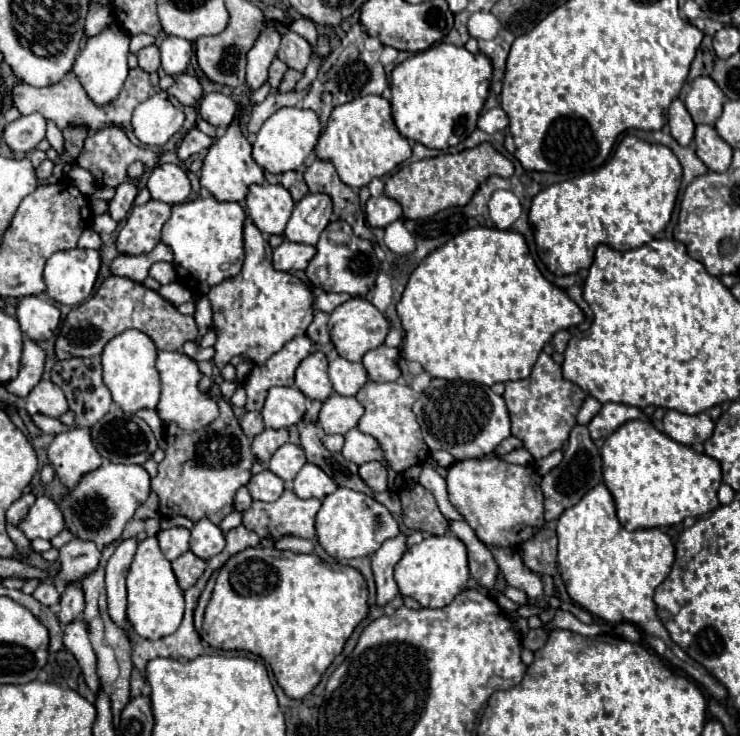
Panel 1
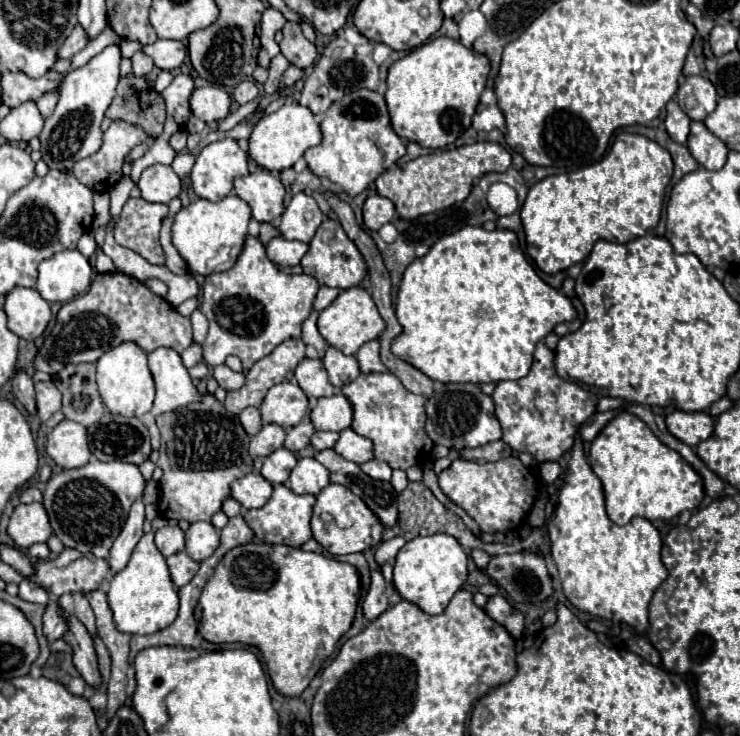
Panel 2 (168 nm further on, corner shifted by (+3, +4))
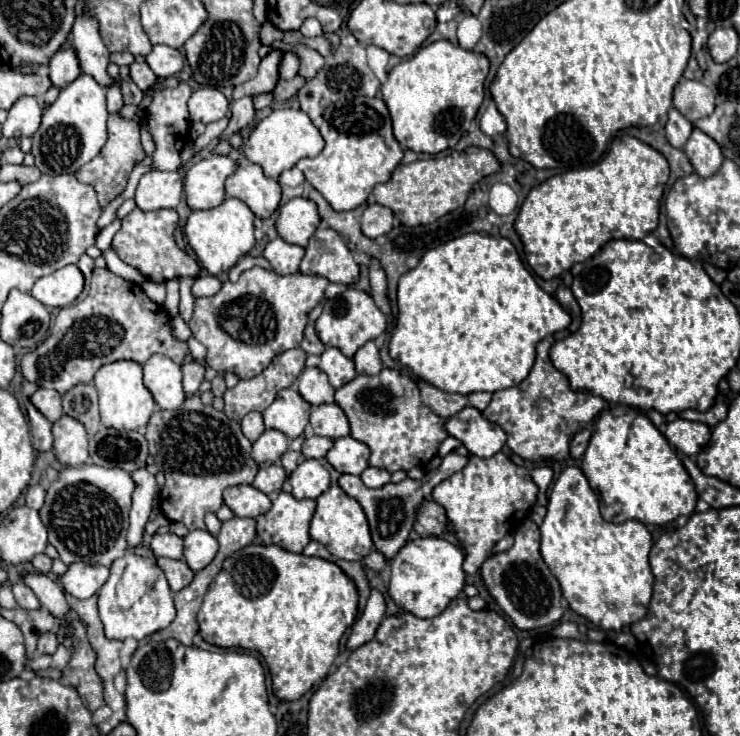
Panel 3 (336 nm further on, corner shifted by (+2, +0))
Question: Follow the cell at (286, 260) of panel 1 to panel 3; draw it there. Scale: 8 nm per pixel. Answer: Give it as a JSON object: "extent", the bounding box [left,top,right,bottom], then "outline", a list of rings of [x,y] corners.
{"extent":[263,238,305,276],"outline":[[[283,238],[271,240],[263,250],[263,256],[269,260],[273,272],[277,272],[281,276],[297,272],[303,254],[305,254],[305,250],[301,246],[287,244]]]}

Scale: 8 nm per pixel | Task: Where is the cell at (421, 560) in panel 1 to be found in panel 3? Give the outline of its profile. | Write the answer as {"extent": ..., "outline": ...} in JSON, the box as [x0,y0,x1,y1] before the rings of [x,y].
{"extent":[389,536,465,618],"outline":[[[437,536],[411,540],[391,560],[389,596],[397,606],[415,614],[417,618],[435,618],[463,590],[465,572],[461,566],[463,566],[463,552],[449,540]]]}

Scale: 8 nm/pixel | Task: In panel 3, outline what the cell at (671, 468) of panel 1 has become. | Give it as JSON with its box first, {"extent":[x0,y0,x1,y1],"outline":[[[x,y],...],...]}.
{"extent":[581,406,695,524],"outline":[[[631,406],[607,408],[593,424],[595,430],[583,454],[581,470],[597,492],[601,514],[607,522],[639,520],[643,524],[667,524],[695,512],[695,484],[677,452],[645,412]]]}

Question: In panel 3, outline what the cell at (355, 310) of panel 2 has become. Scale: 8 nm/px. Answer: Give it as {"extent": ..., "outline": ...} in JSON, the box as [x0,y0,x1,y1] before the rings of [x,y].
{"extent":[315,288,387,358],"outline":[[[347,288],[341,296],[325,302],[323,314],[315,322],[315,330],[325,346],[335,346],[351,358],[365,342],[375,340],[379,334],[387,330],[387,316],[375,306],[373,298],[367,292]]]}

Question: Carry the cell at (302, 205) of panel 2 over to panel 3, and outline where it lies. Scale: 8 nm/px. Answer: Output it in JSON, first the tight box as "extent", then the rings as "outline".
{"extent":[275,198,321,248],"outline":[[[291,198],[279,208],[275,228],[285,242],[305,248],[319,222],[321,218],[317,214],[317,206],[309,198]]]}

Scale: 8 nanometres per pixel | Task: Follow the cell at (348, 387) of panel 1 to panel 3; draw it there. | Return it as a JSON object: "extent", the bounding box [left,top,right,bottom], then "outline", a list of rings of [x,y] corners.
{"extent":[319,348,357,388],"outline":[[[327,348],[321,354],[319,368],[329,376],[329,382],[333,388],[341,388],[343,384],[351,382],[357,376],[353,360],[343,356],[341,350],[337,350],[337,348]]]}

